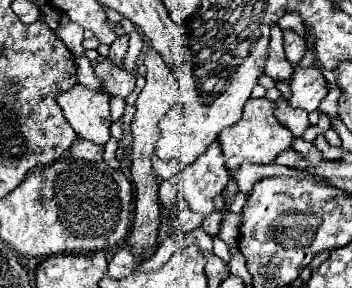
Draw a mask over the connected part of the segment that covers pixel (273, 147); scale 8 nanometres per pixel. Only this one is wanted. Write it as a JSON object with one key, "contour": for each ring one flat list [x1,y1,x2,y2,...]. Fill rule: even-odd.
{"contour":[[250,98,244,106,242,120,234,128,226,128,226,132,218,136,224,154,224,166,228,170,236,170,242,162,270,164,280,152,290,148,292,140,294,140,292,132,278,124,278,120,274,118,274,102,270,102,268,98]]}

